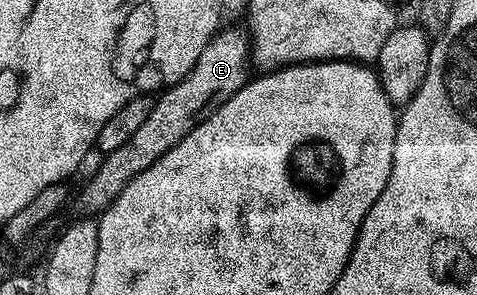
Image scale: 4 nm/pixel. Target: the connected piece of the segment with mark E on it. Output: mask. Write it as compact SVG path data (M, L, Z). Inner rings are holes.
M242 26L227 27L215 32L215 36L205 45L201 57L197 57L197 65L189 69L189 73L180 83L174 83L172 87L166 88L156 98L153 105L153 113L121 149L106 152L103 164L91 175L91 180L83 187L79 195L79 207L84 216L95 217L106 211L109 204L119 196L121 189L137 177L137 173L145 173L153 161L165 157L173 145L177 145L201 121L205 121L220 107L233 93L240 91L249 81L247 75L247 63L249 67L249 56L252 46L249 35Z

